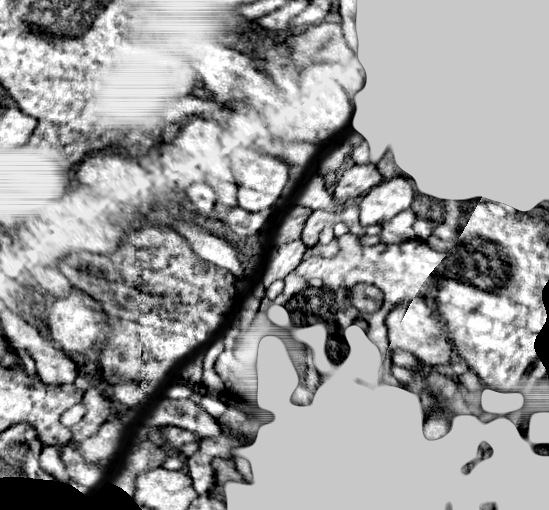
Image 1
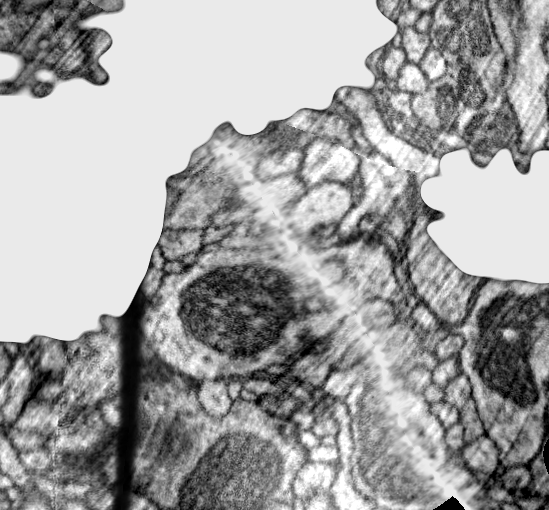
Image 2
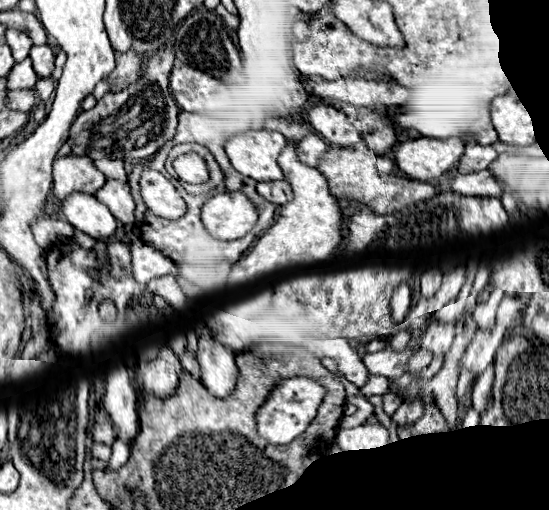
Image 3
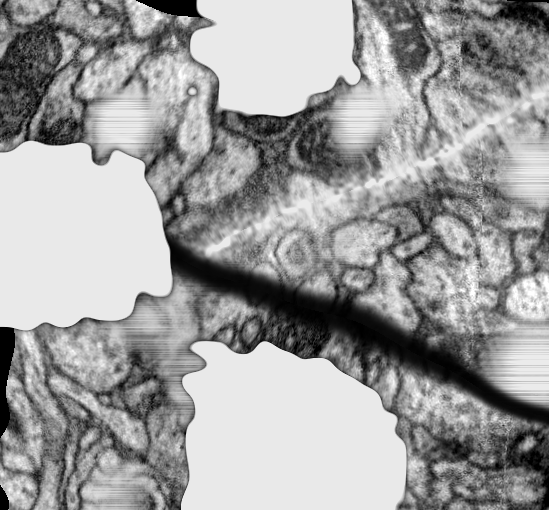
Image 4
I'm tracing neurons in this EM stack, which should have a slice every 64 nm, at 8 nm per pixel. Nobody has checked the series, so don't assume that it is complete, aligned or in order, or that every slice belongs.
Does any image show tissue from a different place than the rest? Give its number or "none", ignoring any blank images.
none

